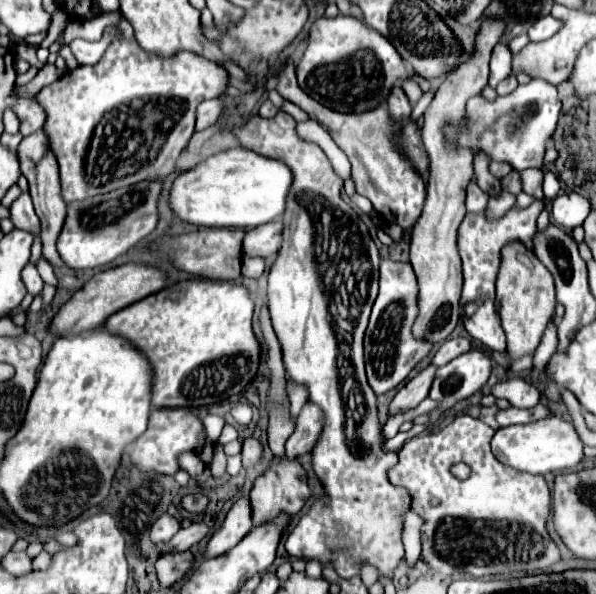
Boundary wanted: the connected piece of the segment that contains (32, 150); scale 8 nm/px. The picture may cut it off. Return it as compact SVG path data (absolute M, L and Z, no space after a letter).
M37 130L35 134L29 134L27 138L23 138L19 148L17 148L17 154L19 154L19 160L21 160L21 172L29 180L29 194L33 198L35 212L41 220L39 238L43 242L43 256L53 268L59 268L59 266L63 266L63 260L59 258L59 252L57 252L55 244L57 244L57 238L59 238L59 230L63 230L63 222L65 222L65 216L67 216L67 206L61 198L57 158L51 152L49 138L47 138L45 130Z

